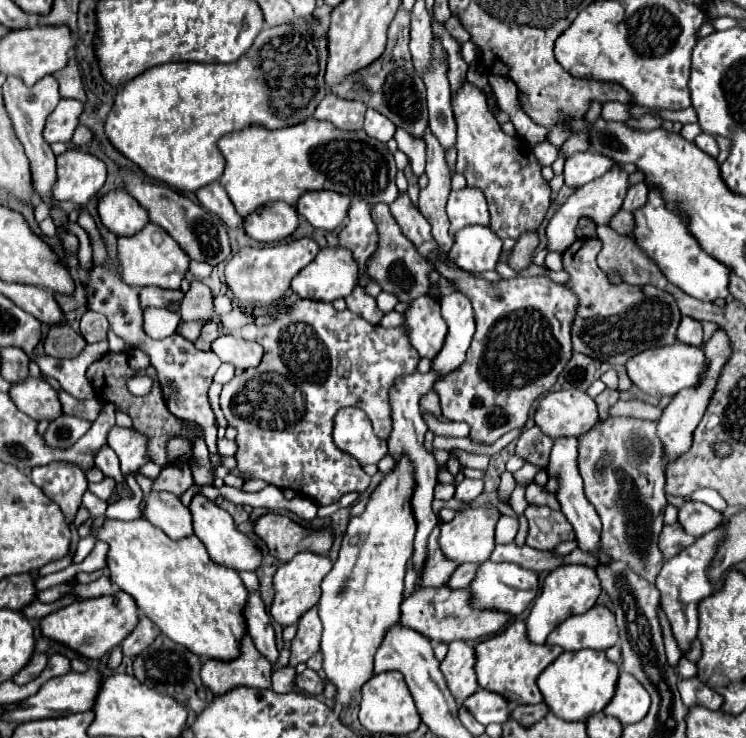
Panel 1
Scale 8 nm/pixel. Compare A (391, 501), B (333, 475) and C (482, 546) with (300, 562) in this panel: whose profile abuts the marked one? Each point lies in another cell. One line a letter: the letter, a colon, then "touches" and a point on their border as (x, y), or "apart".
A: touches (320, 584)
B: apart
C: apart

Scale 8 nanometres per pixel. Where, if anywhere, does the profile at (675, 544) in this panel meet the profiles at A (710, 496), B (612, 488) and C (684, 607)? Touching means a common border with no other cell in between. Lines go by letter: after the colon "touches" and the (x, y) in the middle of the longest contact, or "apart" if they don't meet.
A: apart
B: touches (658, 544)
C: touches (682, 550)

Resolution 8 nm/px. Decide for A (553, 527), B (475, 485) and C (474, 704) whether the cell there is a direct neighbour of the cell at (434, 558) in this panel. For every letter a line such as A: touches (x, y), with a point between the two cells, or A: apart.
A: apart
B: apart
C: apart

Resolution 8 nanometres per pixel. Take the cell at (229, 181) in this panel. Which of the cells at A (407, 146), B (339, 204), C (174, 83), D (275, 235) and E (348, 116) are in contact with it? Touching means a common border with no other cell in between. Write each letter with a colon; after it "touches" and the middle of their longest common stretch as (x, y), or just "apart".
A: touches (405, 154)
B: touches (323, 189)
C: touches (259, 126)
D: touches (269, 203)
E: touches (335, 125)

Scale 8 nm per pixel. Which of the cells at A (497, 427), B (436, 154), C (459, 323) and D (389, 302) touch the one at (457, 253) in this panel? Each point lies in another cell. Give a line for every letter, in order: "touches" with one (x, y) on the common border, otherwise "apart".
A: touches (461, 267)
B: touches (451, 245)
C: apart
D: apart

